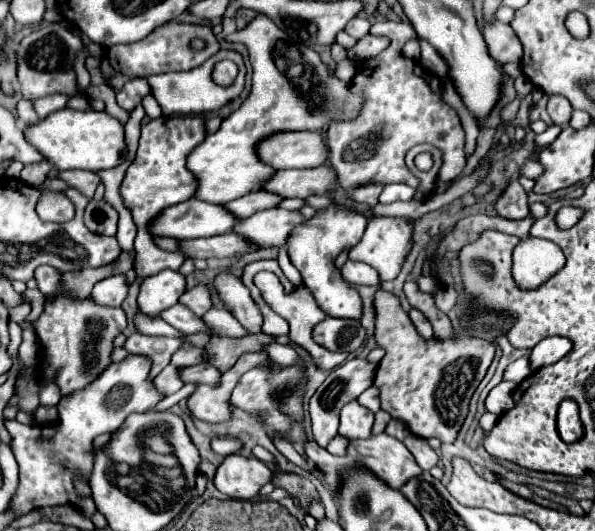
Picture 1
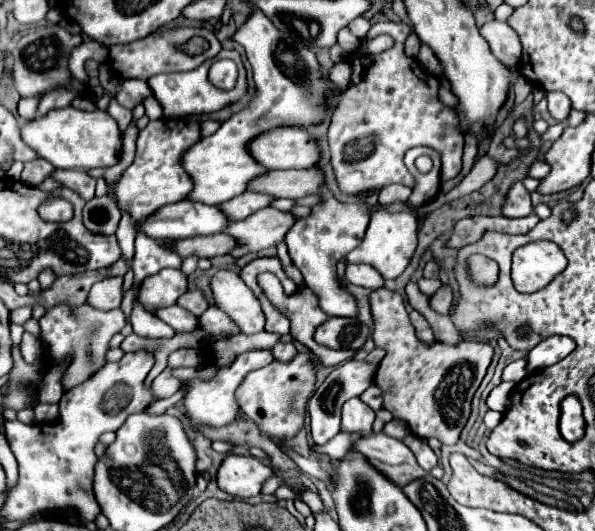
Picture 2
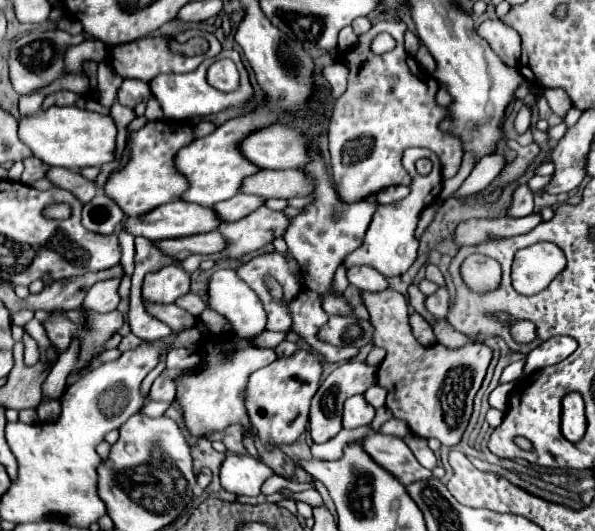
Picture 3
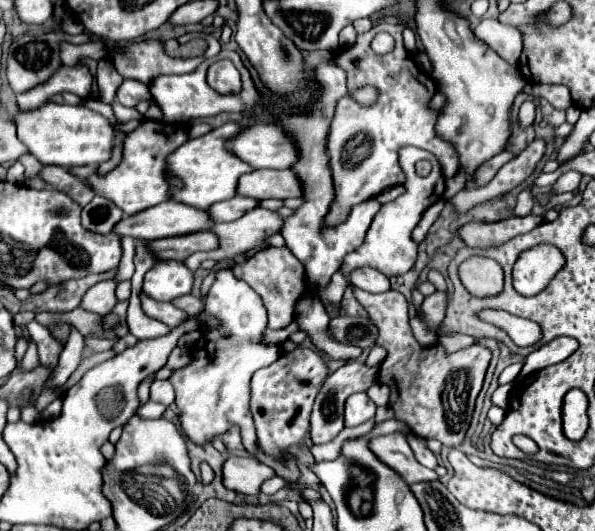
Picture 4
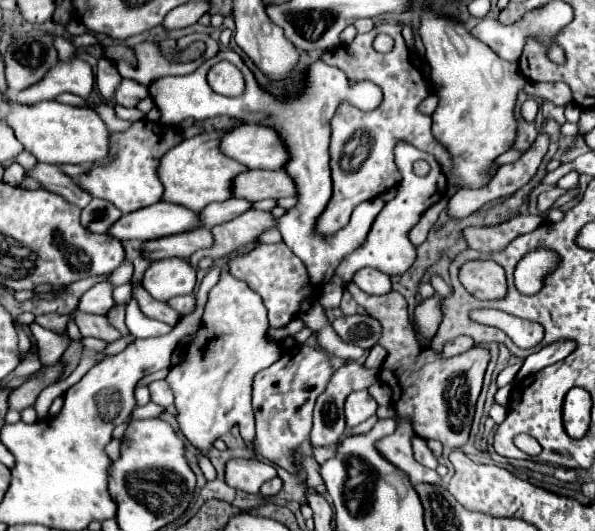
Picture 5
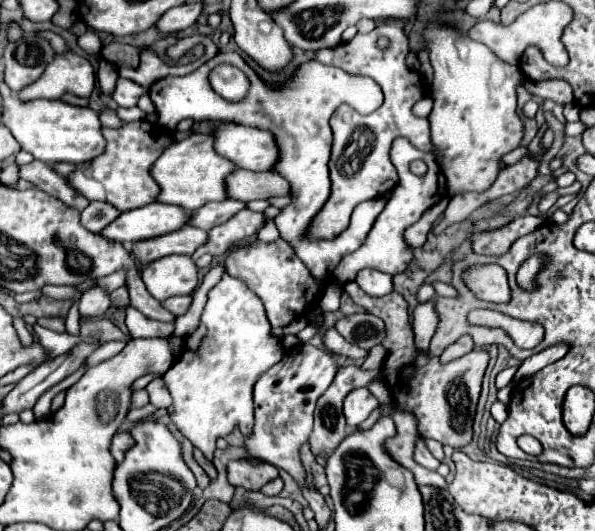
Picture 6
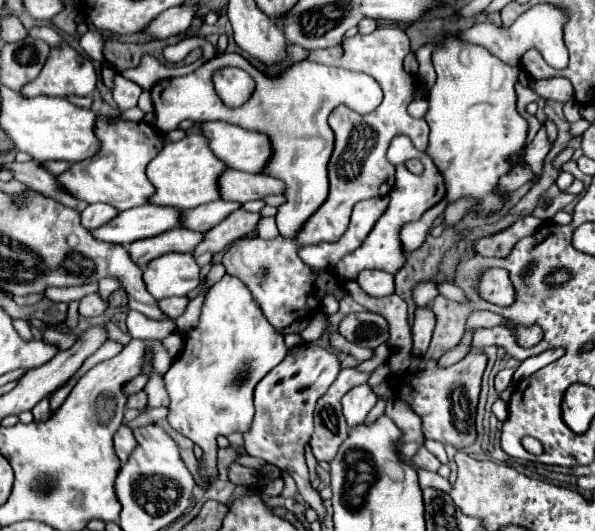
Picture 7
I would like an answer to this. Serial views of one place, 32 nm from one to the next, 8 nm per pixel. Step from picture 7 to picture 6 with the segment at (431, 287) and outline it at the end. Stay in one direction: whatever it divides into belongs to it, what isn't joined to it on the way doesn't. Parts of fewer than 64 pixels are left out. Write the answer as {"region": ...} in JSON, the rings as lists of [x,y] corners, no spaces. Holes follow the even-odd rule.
{"region":[[[423,283],[418,288],[418,292],[416,292],[416,300],[418,300],[420,304],[430,302],[434,296],[436,296],[436,290],[434,290],[434,286],[432,286],[430,283]]]}

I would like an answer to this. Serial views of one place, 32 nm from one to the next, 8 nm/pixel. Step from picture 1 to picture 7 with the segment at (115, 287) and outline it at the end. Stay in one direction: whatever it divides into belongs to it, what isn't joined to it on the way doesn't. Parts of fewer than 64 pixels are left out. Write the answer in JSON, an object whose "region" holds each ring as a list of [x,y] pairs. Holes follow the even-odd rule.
{"region":[[[90,294],[90,296],[84,296],[80,300],[80,316],[84,318],[94,318],[94,316],[100,316],[104,310],[106,310],[106,302],[98,296],[98,294]]]}

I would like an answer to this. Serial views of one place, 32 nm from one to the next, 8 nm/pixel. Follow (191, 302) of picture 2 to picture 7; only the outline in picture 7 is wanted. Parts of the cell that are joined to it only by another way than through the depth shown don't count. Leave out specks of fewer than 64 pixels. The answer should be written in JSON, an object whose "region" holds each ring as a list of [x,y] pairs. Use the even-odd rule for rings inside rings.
{"region":[[[164,298],[164,300],[158,300],[158,306],[160,310],[170,318],[170,320],[176,320],[176,316],[184,314],[186,310],[186,304],[188,304],[188,298]]]}

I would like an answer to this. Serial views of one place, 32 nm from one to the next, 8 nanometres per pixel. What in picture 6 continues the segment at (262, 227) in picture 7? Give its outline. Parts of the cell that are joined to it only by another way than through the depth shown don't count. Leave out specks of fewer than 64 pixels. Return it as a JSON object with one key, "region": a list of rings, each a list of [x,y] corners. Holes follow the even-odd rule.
{"region":[[[268,218],[263,228],[261,228],[259,233],[257,234],[257,239],[264,242],[272,242],[274,240],[277,240],[278,238],[280,238],[280,233],[276,228],[274,220]]]}

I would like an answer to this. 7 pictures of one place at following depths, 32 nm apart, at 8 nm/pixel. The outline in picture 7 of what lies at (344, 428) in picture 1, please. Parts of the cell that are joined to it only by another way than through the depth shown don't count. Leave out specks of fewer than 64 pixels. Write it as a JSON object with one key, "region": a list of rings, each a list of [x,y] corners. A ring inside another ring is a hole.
{"region":[[[360,384],[354,386],[344,398],[342,398],[342,406],[344,406],[344,416],[348,426],[356,426],[362,424],[368,416],[368,412],[374,408],[376,404],[376,394],[368,384]]]}

